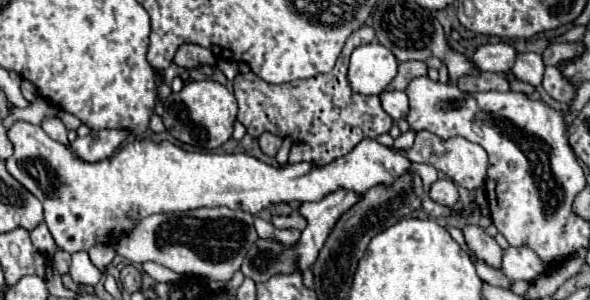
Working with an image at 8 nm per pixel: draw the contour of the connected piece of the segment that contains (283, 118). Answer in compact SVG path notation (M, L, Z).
M362 27L358 33L352 33L346 39L346 45L330 73L320 73L310 79L290 81L282 85L272 85L262 81L254 73L238 73L234 77L234 95L238 99L238 121L254 133L276 133L280 137L290 135L296 143L290 151L288 163L310 161L316 165L328 165L338 157L344 157L354 149L362 139L376 139L382 133L388 133L392 127L392 117L382 109L378 95L358 95L350 89L348 83L348 59L354 47L374 41L374 29Z

